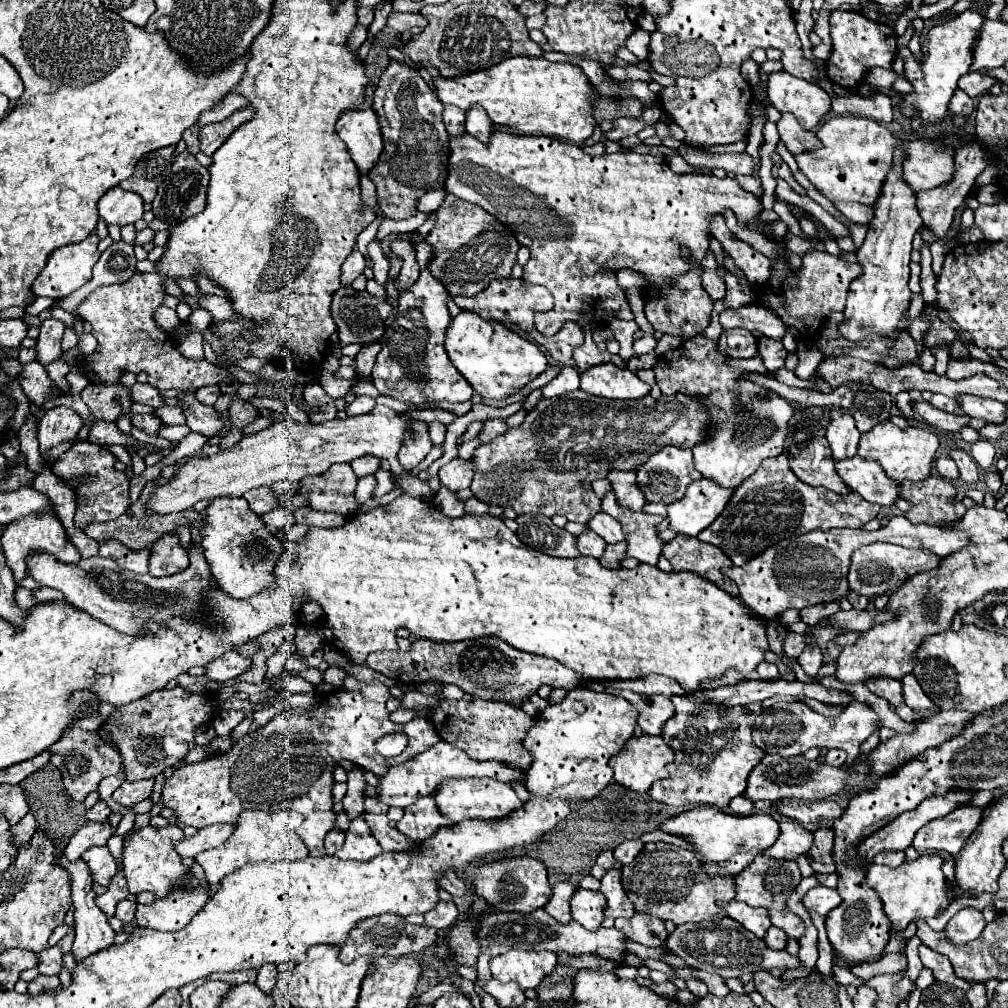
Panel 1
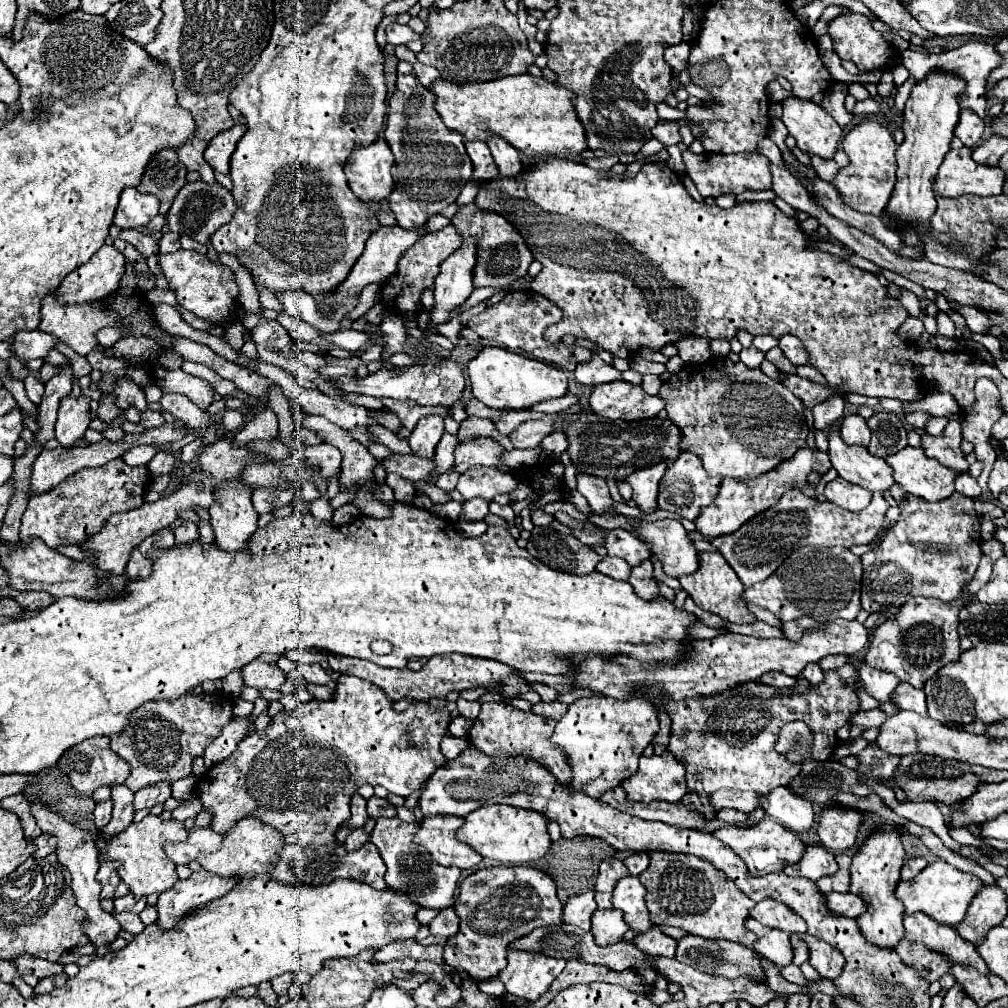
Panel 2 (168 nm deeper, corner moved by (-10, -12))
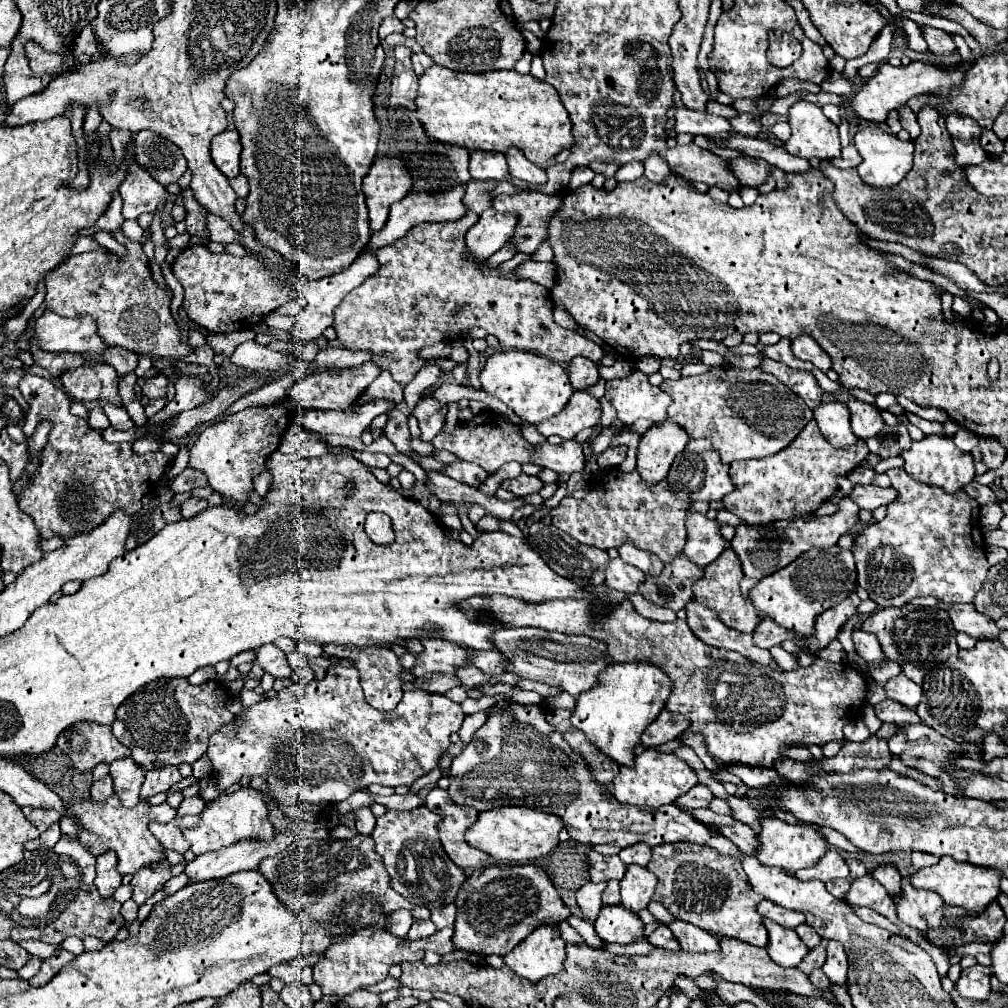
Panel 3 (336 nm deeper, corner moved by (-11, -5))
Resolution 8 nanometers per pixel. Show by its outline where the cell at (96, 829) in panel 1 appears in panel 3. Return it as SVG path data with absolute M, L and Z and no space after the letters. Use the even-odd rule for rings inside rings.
M126 757L126 759L116 759L110 765L110 777L114 779L114 793L118 795L120 803L128 809L136 807L140 803L140 785L144 781L144 771L136 767L136 763Z

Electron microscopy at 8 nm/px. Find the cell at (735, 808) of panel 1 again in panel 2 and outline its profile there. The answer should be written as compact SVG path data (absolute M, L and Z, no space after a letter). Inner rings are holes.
M725 808L725 810L719 810L717 820L725 822L725 824L747 824L747 814L737 812L733 808Z

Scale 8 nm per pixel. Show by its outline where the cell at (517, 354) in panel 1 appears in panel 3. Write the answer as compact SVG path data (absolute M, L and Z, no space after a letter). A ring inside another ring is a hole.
M516 349L488 355L480 371L480 383L482 383L482 391L486 391L492 397L498 397L520 419L528 423L538 423L560 413L568 403L570 395L574 393L562 365L546 357L526 353L526 351L516 351Z

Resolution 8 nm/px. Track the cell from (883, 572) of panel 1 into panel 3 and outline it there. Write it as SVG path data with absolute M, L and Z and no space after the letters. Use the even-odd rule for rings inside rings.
M888 469L886 475L896 489L894 503L888 505L886 517L868 525L856 535L852 553L858 569L858 585L868 591L878 607L902 607L908 601L924 595L938 597L944 603L972 603L976 591L982 587L990 563L984 555L984 537L978 525L980 505L964 491L954 495L926 483L916 483L904 469Z

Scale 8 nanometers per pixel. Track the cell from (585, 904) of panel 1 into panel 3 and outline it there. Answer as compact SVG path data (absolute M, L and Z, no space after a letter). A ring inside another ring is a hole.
M604 905L594 921L596 935L606 943L632 943L642 939L644 923L640 917L622 905Z

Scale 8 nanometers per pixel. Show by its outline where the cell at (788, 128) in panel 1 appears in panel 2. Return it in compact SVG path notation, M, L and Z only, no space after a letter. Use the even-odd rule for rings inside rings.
M811 156L811 162L813 162L813 168L815 168L815 172L817 172L817 176L821 178L821 180L825 180L825 182L833 182L833 178L837 176L837 172L847 164L845 160L823 160L823 158L815 158L815 156Z

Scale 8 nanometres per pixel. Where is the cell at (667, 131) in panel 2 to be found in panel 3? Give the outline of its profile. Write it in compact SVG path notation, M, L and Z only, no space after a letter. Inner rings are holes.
M680 107L676 111L676 133L692 133L692 135L718 135L730 129L730 123L724 117L718 115L708 115L708 113L698 113L698 111L688 111L686 107Z

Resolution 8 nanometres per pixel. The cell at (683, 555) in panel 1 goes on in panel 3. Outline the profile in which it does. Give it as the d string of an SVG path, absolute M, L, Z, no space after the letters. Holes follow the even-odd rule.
M724 549L722 555L714 563L704 567L704 575L698 581L694 581L692 591L694 591L694 599L698 603L702 603L704 607L716 611L724 625L728 625L728 627L732 627L736 631L752 633L762 617L756 613L756 609L752 607L750 601L742 599L740 587L738 587L742 577L744 577L744 573L742 573L742 567L740 567L740 561L738 561L736 553L732 549Z

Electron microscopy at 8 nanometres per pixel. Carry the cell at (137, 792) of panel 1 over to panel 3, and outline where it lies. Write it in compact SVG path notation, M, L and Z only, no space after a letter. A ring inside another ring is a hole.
M168 765L168 767L160 767L156 771L148 771L146 779L142 783L140 789L140 797L150 797L156 793L166 793L174 783L178 783L182 779L178 767Z

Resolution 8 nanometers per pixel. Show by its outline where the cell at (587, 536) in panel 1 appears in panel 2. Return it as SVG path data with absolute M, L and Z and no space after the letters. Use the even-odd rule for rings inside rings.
M605 556L597 564L595 570L613 578L613 580L623 580L623 582L627 582L629 574L631 574L631 566L627 566L627 562L623 562L621 558L611 558L611 556Z

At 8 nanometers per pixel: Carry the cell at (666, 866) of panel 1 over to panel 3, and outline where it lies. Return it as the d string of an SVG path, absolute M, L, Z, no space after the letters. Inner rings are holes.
M674 843L652 847L652 859L646 867L658 877L652 899L662 903L676 919L688 921L708 933L728 935L756 947L768 943L766 927L756 911L758 901L764 897L752 891L738 859L724 857L706 845Z

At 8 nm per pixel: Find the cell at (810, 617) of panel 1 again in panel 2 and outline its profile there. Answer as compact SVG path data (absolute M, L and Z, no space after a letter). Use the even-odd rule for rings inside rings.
M799 618L799 620L793 620L793 622L783 622L781 624L781 632L785 634L787 640L797 640L803 636L803 632L807 628L815 628L819 624L815 624L811 618Z

